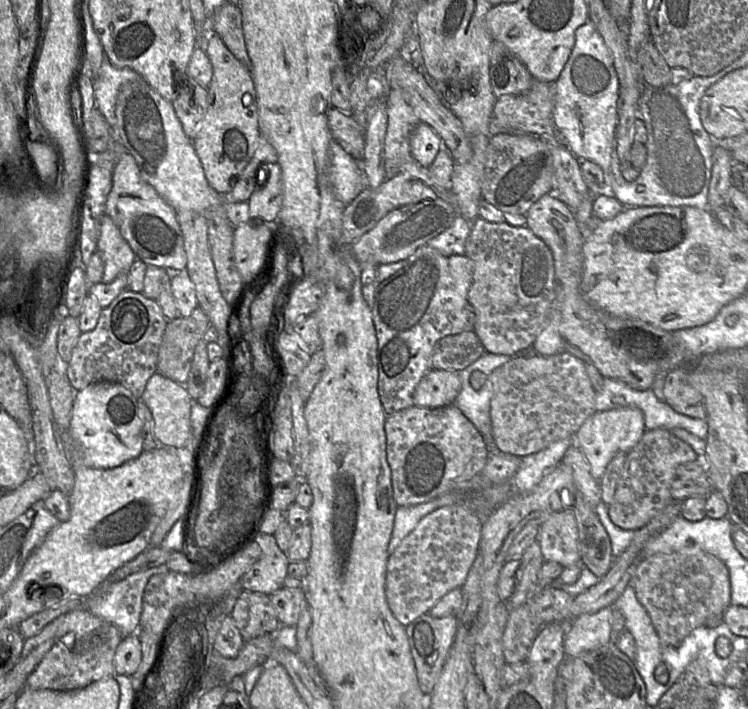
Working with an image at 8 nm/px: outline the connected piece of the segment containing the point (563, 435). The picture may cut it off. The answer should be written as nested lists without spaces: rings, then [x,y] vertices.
[[[564,351],[552,356],[518,354],[492,374],[491,421],[498,451],[525,457],[551,443],[575,438],[583,423],[596,412],[595,390],[576,357]]]

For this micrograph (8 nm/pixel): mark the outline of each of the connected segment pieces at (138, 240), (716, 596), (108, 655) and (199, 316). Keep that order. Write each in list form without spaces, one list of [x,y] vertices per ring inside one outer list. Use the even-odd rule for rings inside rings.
[[[128,152],[120,155],[114,167],[112,188],[105,204],[105,215],[112,218],[122,237],[146,266],[163,267],[169,271],[185,271],[187,255],[177,213],[141,178],[135,159]]]
[[[698,546],[682,552],[657,553],[640,558],[633,568],[630,585],[665,647],[678,648],[694,629],[723,621],[723,615],[731,604],[727,567]]]
[[[88,609],[65,613],[56,642],[27,677],[24,689],[71,691],[84,688],[105,677],[114,677],[114,655],[122,639],[116,626],[93,615]]]
[[[199,306],[188,317],[169,321],[158,350],[157,372],[185,384],[195,347],[209,326],[209,318]]]

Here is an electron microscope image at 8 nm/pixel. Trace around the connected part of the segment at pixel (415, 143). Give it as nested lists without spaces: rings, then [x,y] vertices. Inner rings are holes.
[[[419,123],[411,133],[411,154],[421,166],[429,168],[442,148],[440,136],[427,124]]]

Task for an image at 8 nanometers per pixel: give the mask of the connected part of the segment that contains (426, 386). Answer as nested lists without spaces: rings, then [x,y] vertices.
[[[431,370],[415,388],[414,405],[424,408],[442,408],[454,404],[461,390],[458,372]]]

